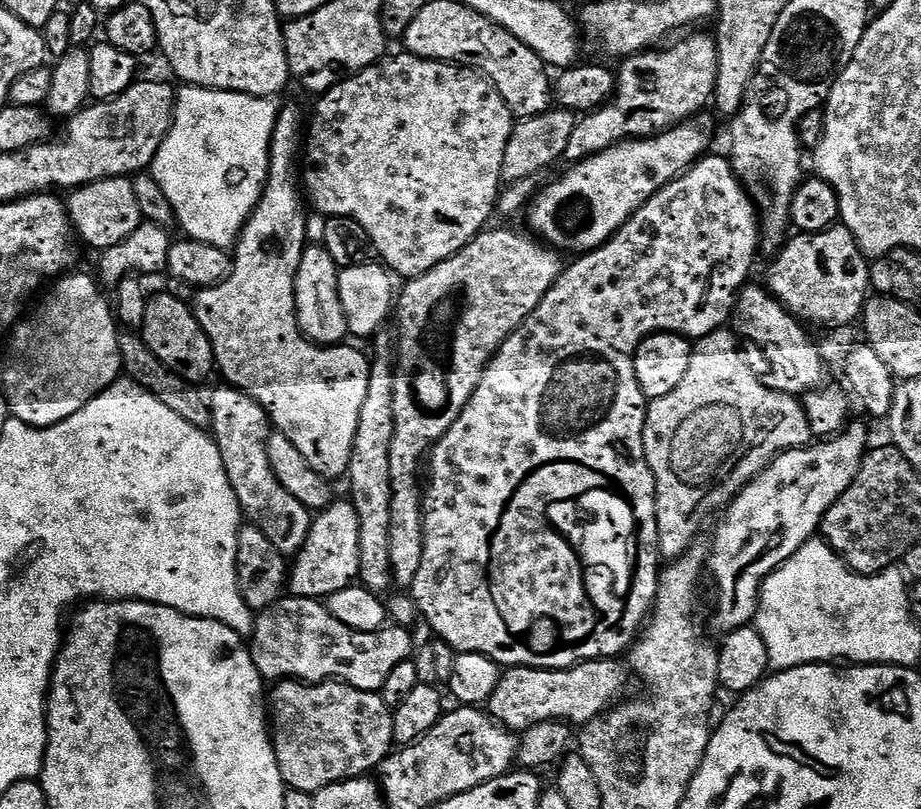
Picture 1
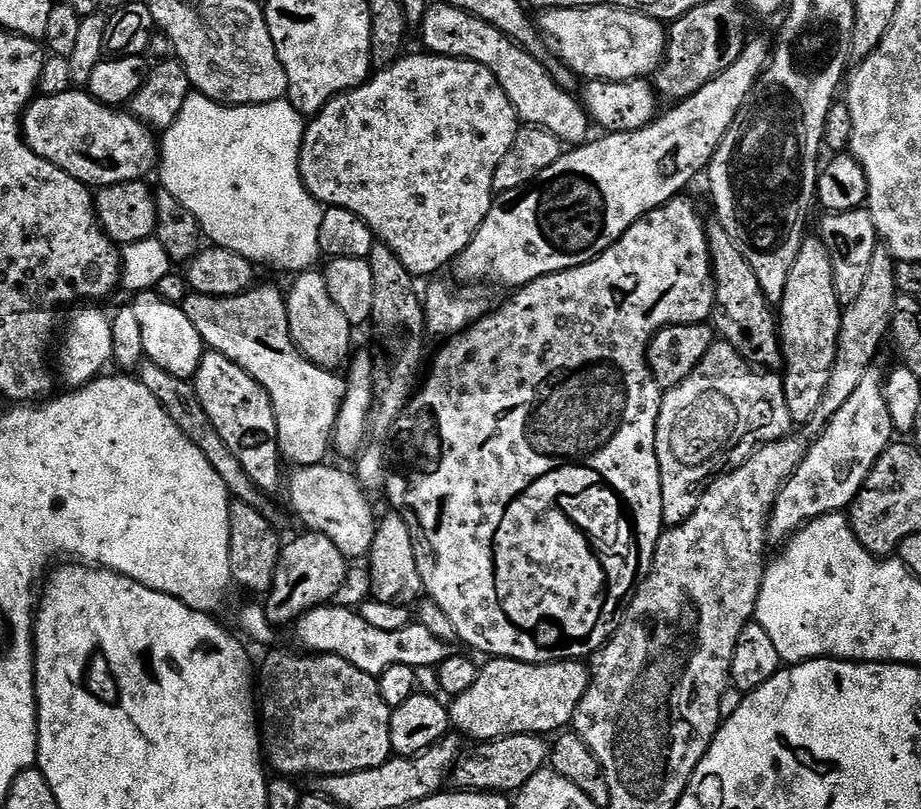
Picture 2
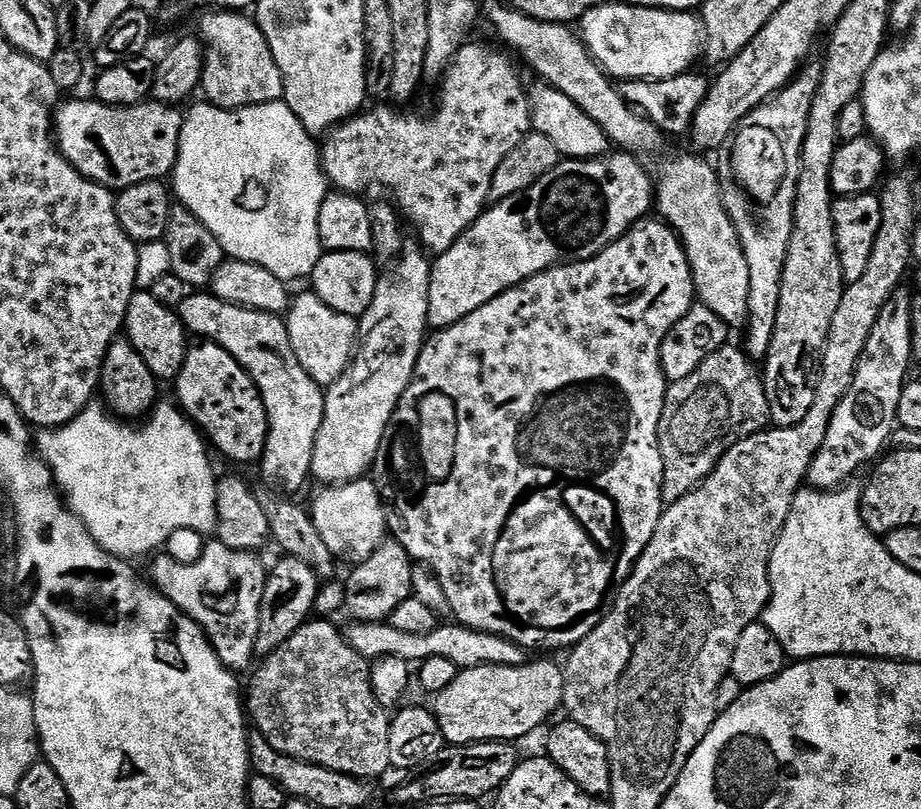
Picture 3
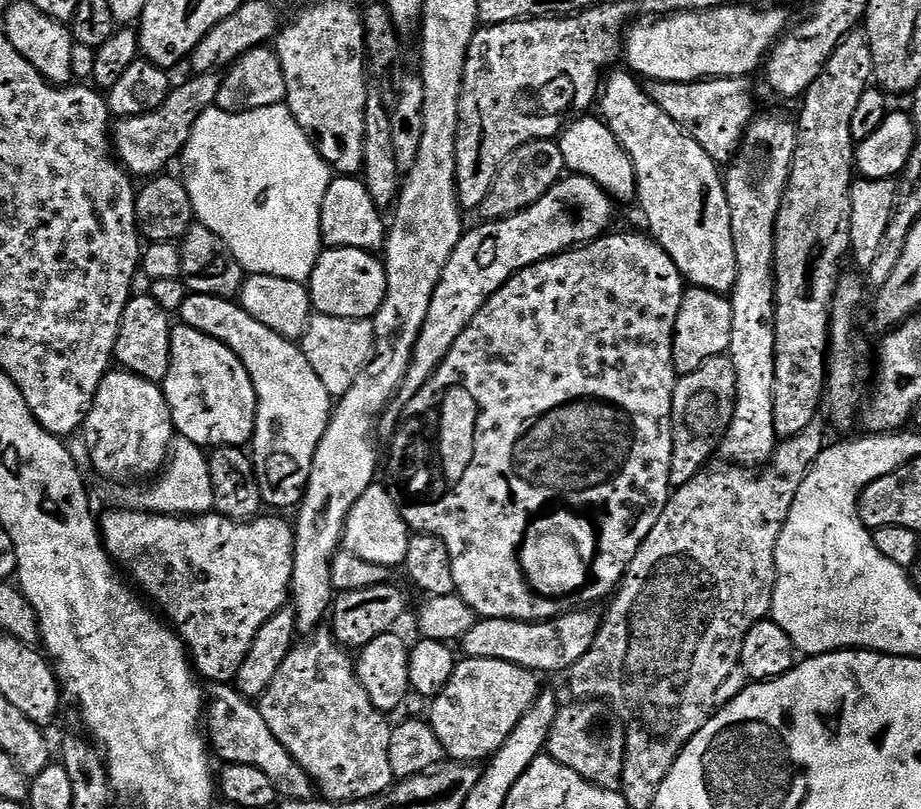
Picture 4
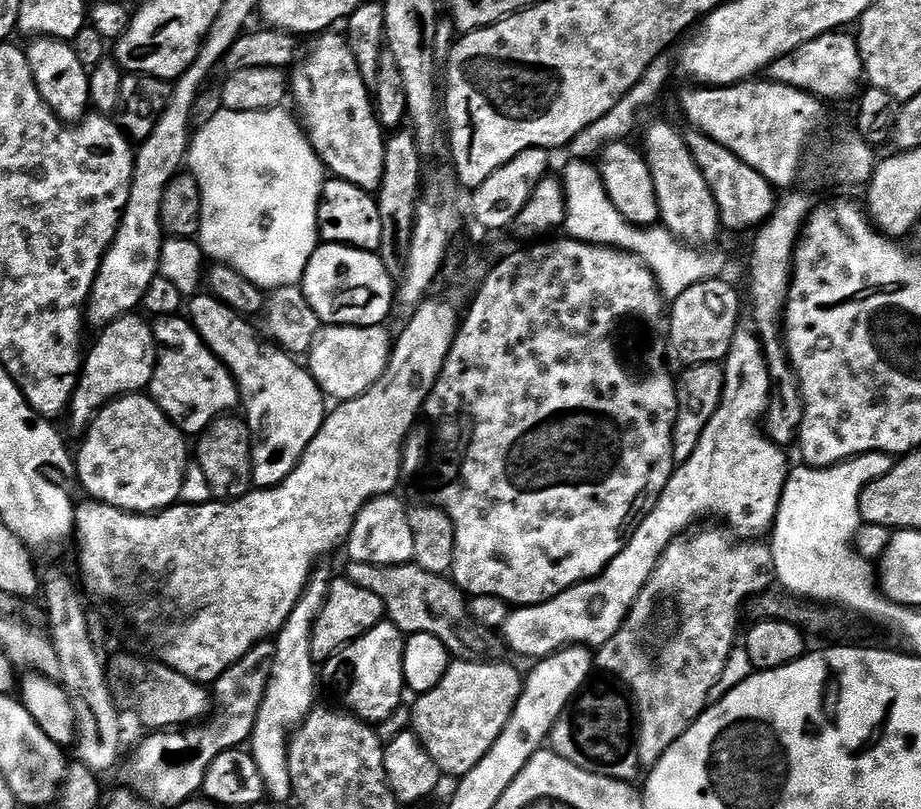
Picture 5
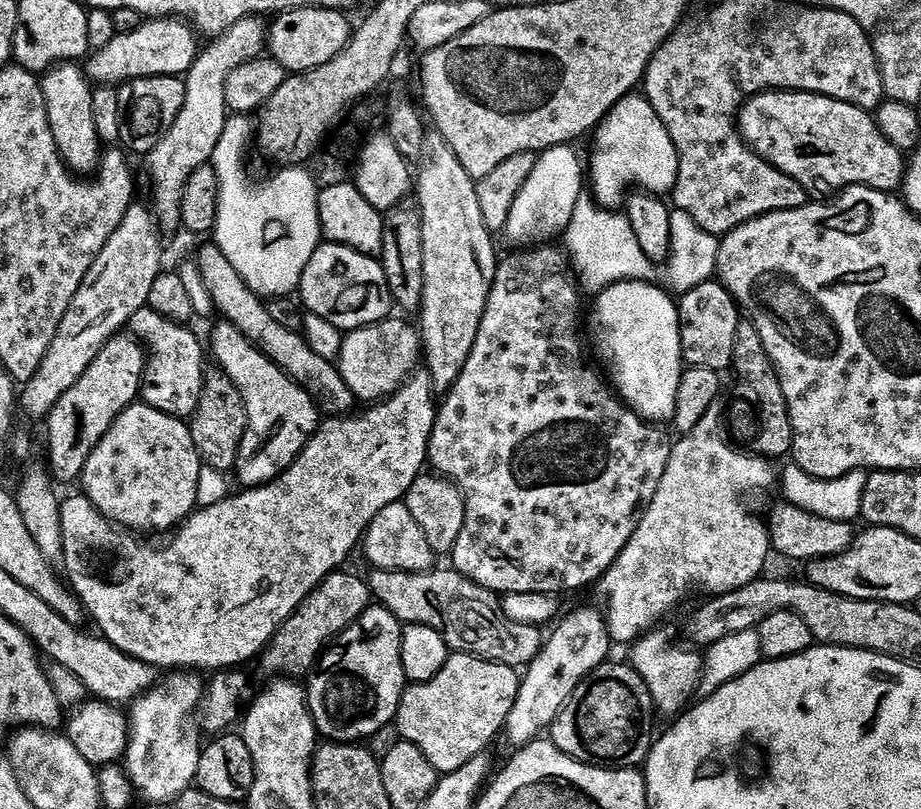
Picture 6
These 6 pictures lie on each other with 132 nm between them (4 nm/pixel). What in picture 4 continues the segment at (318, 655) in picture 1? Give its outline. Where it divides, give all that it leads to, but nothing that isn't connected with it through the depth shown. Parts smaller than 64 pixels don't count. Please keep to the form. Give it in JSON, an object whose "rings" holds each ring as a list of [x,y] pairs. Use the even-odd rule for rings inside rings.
{"rings":[[[577,610],[567,612],[565,616],[556,616],[553,620],[485,620],[477,619],[476,624],[465,634],[462,641],[463,655],[473,660],[501,660],[516,664],[519,668],[530,668],[537,674],[543,672],[567,673],[590,650],[594,638],[602,623],[601,613],[596,610]]]}

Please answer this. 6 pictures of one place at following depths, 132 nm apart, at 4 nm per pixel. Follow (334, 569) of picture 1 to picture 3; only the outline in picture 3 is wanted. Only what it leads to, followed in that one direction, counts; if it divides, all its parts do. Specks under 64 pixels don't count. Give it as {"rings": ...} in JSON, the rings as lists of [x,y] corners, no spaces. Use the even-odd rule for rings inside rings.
{"rings":[[[280,558],[276,565],[271,565],[268,581],[264,583],[260,621],[258,622],[258,638],[256,639],[256,656],[269,656],[290,634],[294,634],[303,624],[307,624],[316,608],[316,599],[320,596],[322,581],[310,566],[301,560]]]}

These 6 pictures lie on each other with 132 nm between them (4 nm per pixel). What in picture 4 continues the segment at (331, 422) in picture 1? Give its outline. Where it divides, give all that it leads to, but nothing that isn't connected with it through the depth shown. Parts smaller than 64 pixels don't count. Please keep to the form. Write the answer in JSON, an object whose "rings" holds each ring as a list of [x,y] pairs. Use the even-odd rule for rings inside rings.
{"rings":[[[197,292],[185,295],[179,319],[194,330],[222,342],[246,366],[256,391],[256,429],[252,435],[250,455],[256,468],[260,499],[269,509],[295,509],[308,489],[314,454],[324,437],[332,416],[334,397],[306,362],[299,343],[274,334],[262,322],[250,318],[235,299]]]}

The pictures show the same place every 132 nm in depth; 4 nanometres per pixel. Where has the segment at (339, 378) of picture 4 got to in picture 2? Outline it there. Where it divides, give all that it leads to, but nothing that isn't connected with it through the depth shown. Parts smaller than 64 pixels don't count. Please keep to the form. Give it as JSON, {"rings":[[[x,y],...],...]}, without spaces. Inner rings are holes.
{"rings":[[[323,271],[302,272],[293,280],[296,281],[293,282],[292,289],[287,289],[286,292],[288,325],[292,341],[311,364],[329,370],[339,369],[339,364],[343,365],[353,351],[351,348],[354,325],[348,321],[346,314],[342,314],[342,310],[338,310],[334,298],[330,298],[330,290],[326,290]]]}

